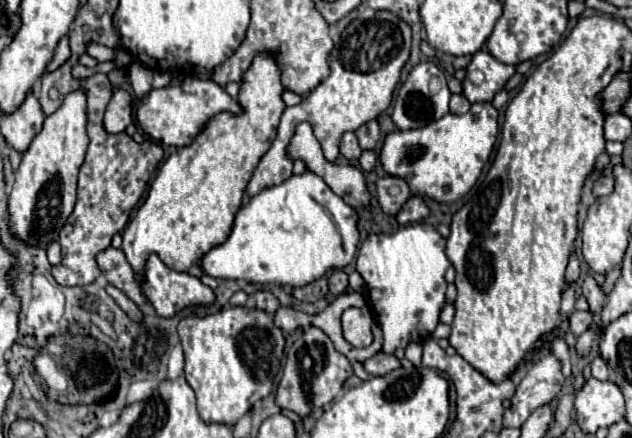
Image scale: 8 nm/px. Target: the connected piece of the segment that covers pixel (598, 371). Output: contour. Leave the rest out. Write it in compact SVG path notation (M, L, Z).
M595 357L591 361L591 373L593 373L595 379L601 379L601 381L607 379L607 365L605 365L605 361L601 357Z

